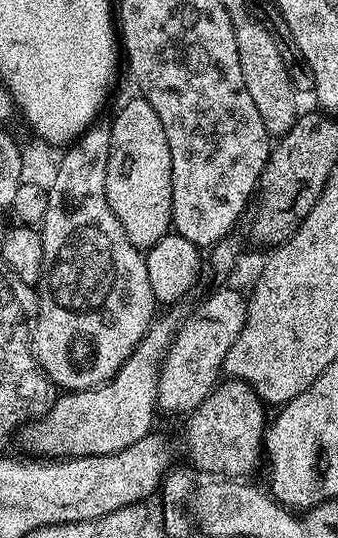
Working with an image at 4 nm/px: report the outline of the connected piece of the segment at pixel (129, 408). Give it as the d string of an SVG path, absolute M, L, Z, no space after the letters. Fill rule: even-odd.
M156 317L139 341L134 352L126 358L123 366L109 382L88 390L63 392L52 401L50 410L41 418L34 419L18 431L19 446L24 455L58 460L101 456L121 452L129 444L137 444L146 434L152 433L157 415L157 388L159 370L163 358L175 339L176 319Z

